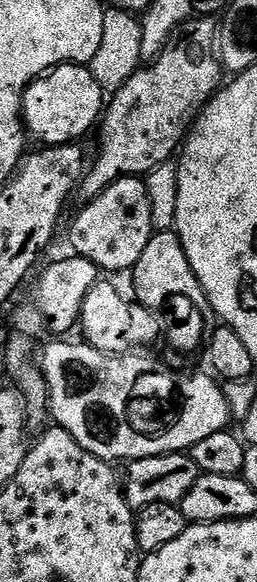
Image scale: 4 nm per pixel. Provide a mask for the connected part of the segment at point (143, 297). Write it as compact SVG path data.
M160 230L153 235L148 241L146 250L140 255L139 262L131 271L130 277L134 300L141 305L159 311L166 306L171 297L187 297L204 319L204 336L210 337L218 328L219 318L211 307L198 276L191 270L190 260L183 251L182 241L174 230Z

